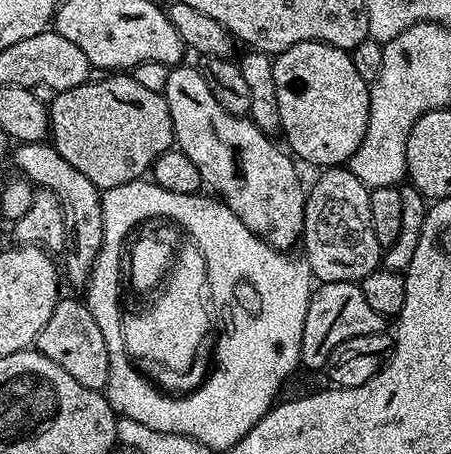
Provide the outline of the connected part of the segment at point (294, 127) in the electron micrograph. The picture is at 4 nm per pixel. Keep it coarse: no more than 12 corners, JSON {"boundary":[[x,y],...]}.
{"boundary":[[351,53],[275,55],[280,129],[301,163],[343,167],[366,136],[370,86]]}

